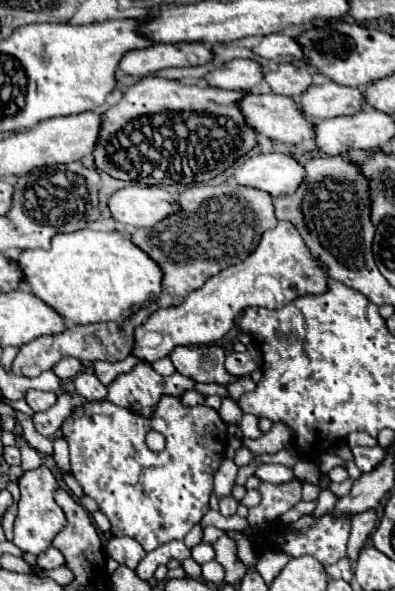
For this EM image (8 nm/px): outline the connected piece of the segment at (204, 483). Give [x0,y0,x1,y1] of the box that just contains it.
[61,395,227,551]

